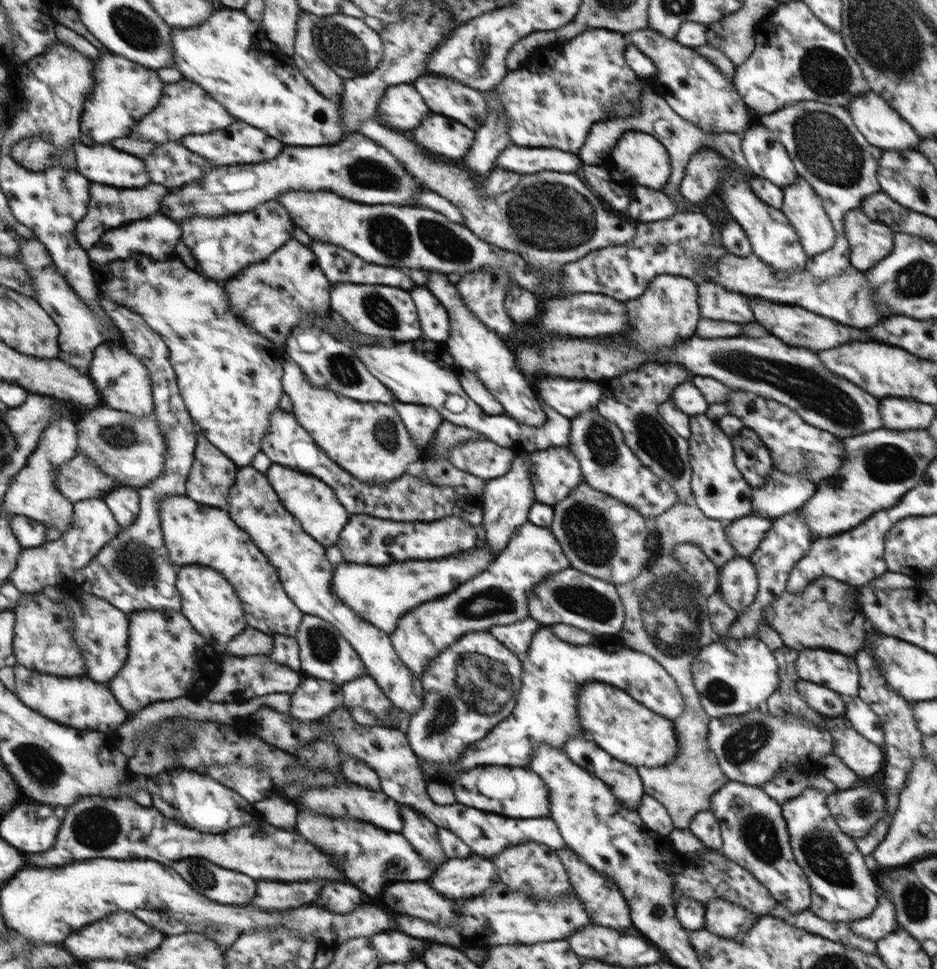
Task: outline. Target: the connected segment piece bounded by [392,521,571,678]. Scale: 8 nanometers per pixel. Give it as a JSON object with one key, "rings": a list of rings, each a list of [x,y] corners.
{"rings":[[[528,521],[514,531],[506,548],[486,572],[467,580],[447,595],[423,602],[420,607],[403,615],[392,633],[395,651],[400,660],[420,678],[441,651],[468,632],[490,631],[496,625],[512,624],[530,617],[527,600],[536,584],[569,567],[571,560],[568,560],[551,529]]]}

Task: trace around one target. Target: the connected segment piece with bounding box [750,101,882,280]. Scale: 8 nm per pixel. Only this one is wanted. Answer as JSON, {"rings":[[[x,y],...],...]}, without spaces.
{"rings":[[[820,101],[790,103],[770,114],[753,111],[750,125],[756,123],[776,133],[792,156],[799,176],[814,186],[834,224],[837,237],[835,246],[823,254],[809,257],[804,270],[818,276],[820,280],[845,274],[846,268],[851,265],[851,245],[848,244],[843,220],[848,211],[862,208],[863,200],[867,196],[881,191],[877,170],[882,149],[876,148],[859,131],[850,109]]]}

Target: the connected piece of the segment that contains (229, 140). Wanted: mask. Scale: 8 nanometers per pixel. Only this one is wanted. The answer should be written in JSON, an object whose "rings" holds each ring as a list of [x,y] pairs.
{"rings":[[[236,119],[235,123],[225,128],[225,130],[217,130],[210,134],[192,134],[182,139],[181,143],[191,148],[196,154],[204,156],[218,167],[242,165],[242,162],[260,164],[268,160],[274,160],[279,158],[287,147],[283,140],[277,139],[264,129],[240,119]]]}

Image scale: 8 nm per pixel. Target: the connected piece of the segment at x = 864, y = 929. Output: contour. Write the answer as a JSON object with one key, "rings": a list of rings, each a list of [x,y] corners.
{"rings":[[[885,890],[879,899],[879,907],[872,912],[871,916],[867,919],[852,921],[852,932],[877,944],[896,931],[898,922],[896,906],[892,903],[889,892]]]}

